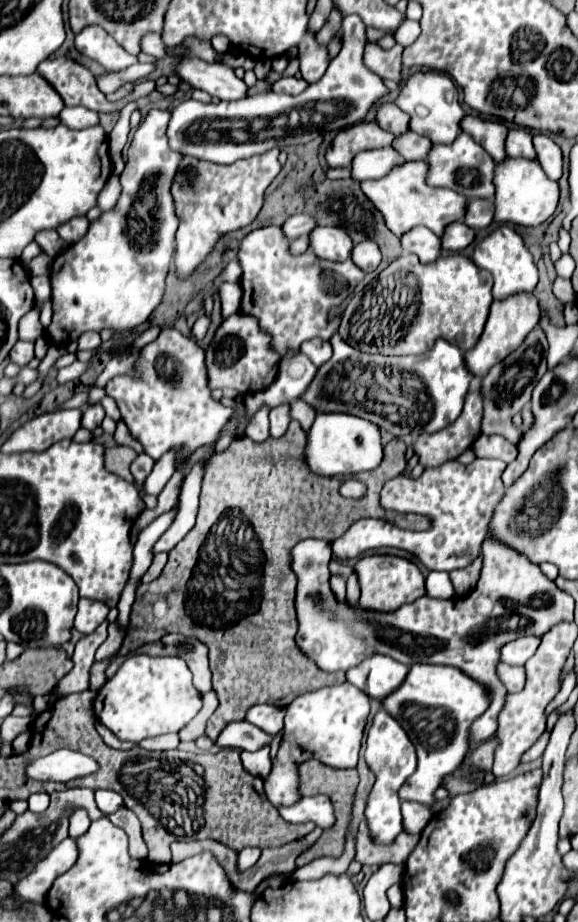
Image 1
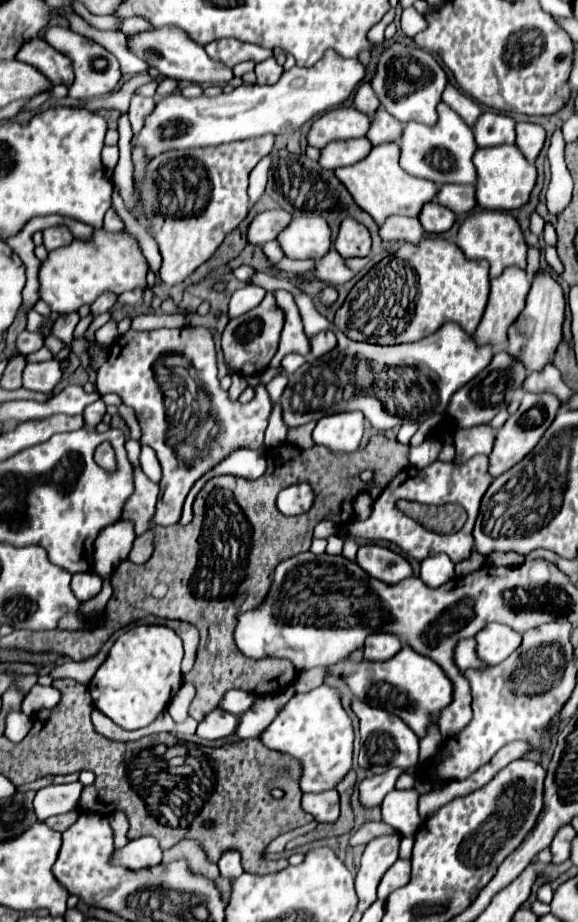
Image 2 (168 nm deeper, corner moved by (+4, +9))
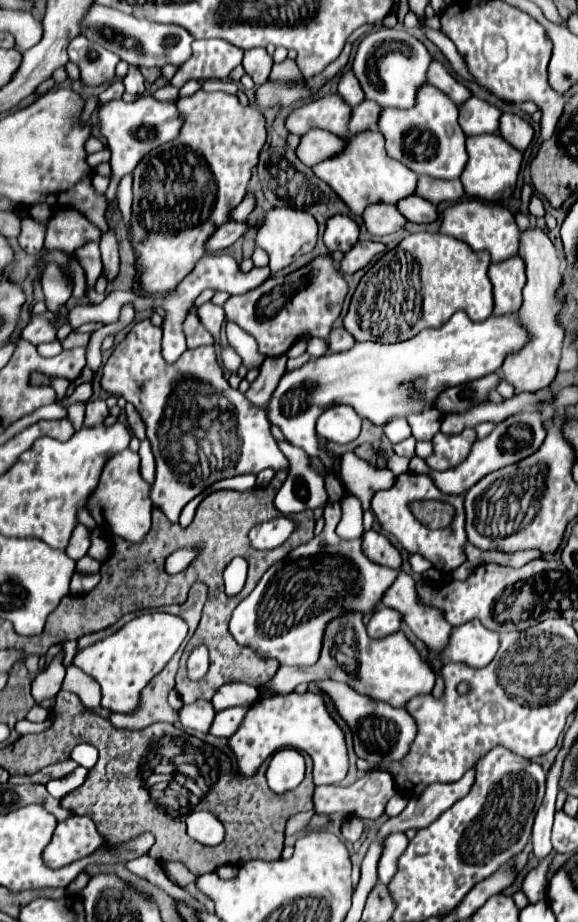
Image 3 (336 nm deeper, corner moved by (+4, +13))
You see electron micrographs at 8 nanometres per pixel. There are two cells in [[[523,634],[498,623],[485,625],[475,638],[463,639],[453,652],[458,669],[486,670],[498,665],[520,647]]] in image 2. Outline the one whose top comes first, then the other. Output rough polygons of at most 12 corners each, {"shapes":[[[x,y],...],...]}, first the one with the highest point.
{"shapes":[[[490,623],[475,636],[477,656],[498,665],[520,647],[523,634]],[[475,638],[463,639],[453,652],[458,669],[486,670]]]}

